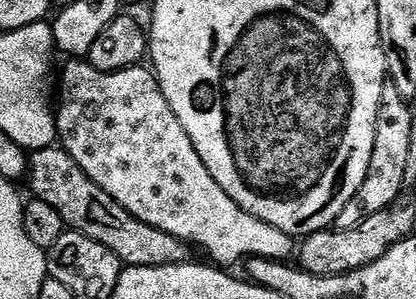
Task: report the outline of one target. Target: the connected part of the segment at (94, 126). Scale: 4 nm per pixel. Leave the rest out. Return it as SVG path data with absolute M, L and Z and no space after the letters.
M73 58L68 63L69 65L62 72L60 69L59 72L59 99L55 104L57 139L60 147L65 149L68 156L75 158L75 162L83 170L83 174L87 174L87 178L91 178L91 182L95 182L95 186L99 186L99 190L111 194L111 198L115 198L115 202L119 202L119 206L123 206L123 210L127 210L127 214L139 218L139 222L147 222L147 226L155 226L155 230L163 230L167 234L179 238L194 249L202 248L203 251L210 252L213 255L212 263L217 266L237 263L240 265L242 261L251 256L288 261L292 252L294 255L294 237L279 230L279 226L271 226L271 222L263 222L259 218L255 218L255 214L247 214L247 210L243 210L243 206L239 206L239 202L231 199L227 190L223 190L223 186L219 186L219 182L215 182L215 178L211 178L211 170L207 170L207 166L203 166L203 158L199 158L199 150L195 150L187 130L183 130L183 122L179 122L179 118L175 118L175 110L171 110L156 76L148 67L138 66L118 72L104 72L95 70L95 66L91 66L88 59L85 58Z

